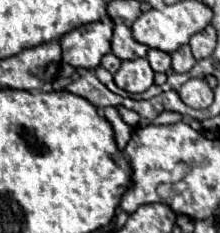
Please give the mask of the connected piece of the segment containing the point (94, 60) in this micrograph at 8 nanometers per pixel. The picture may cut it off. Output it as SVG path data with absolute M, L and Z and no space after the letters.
M103 19L97 23L87 23L75 27L73 31L61 37L63 61L79 69L95 69L101 63L101 57L111 51L111 31L113 19Z

